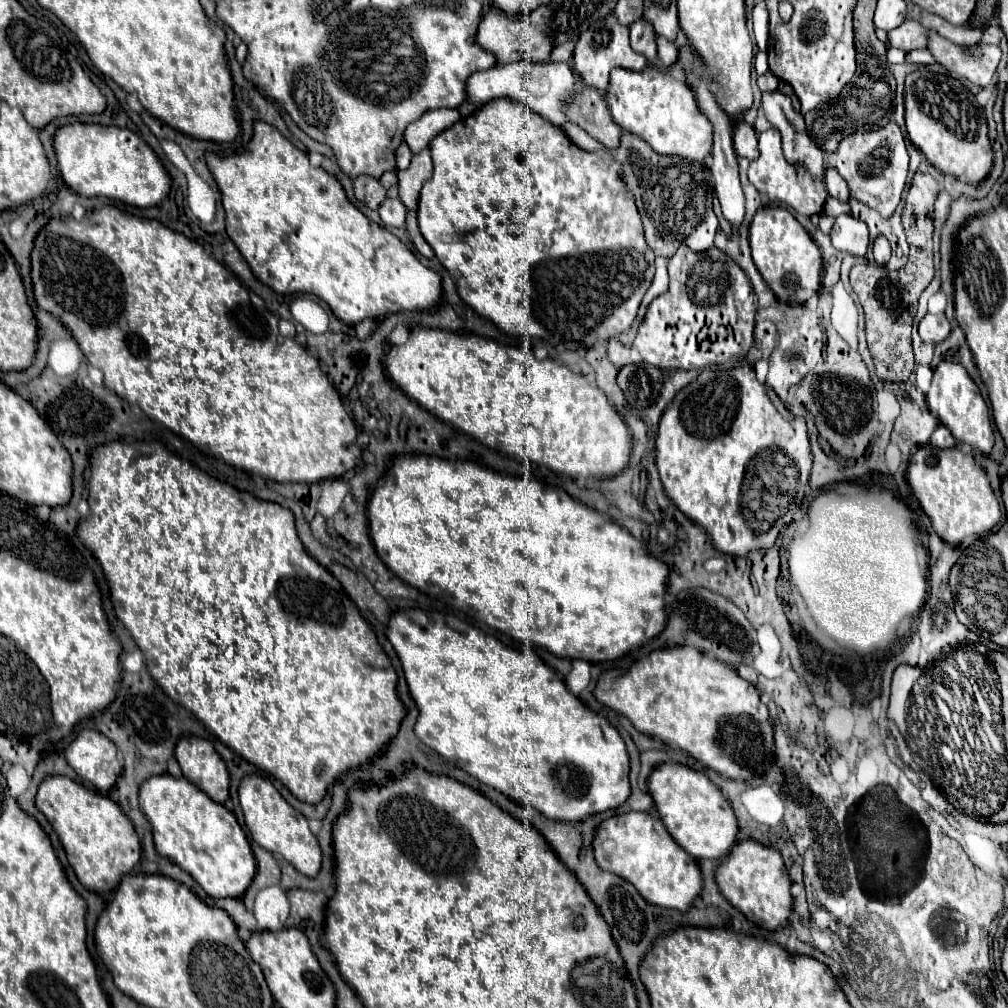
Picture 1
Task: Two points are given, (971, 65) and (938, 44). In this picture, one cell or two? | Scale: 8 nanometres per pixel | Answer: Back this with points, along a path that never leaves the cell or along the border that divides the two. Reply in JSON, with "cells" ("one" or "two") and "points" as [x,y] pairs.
{"cells":"one","points":[[949,55]]}

